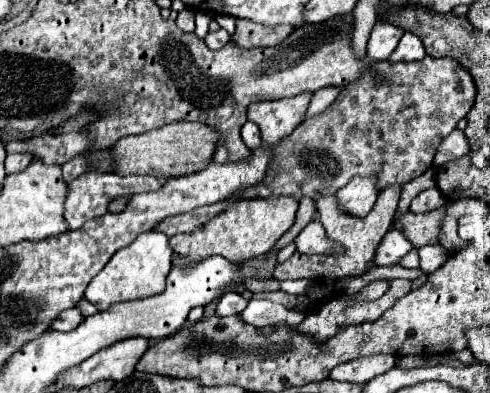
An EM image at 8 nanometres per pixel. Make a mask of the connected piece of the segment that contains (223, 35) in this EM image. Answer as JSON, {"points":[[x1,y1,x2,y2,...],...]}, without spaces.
{"points":[[220,28,218,32,208,32,208,36,204,38,204,42,208,44,208,48,212,48,212,50,222,48,228,40,230,40,230,34,224,28]]}

